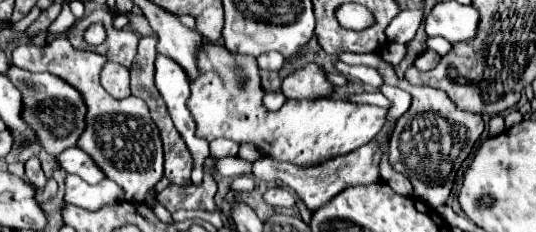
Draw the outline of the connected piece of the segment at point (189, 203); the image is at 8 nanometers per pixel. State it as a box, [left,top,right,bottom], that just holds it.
[156,171,216,213]

